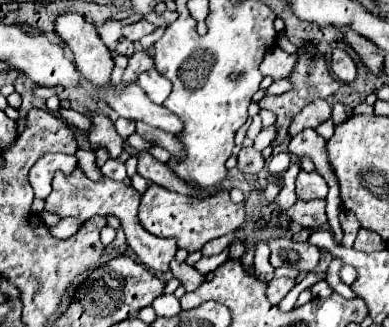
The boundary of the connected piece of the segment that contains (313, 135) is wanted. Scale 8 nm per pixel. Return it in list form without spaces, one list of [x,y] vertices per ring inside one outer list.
[[[303,130],[297,136],[291,138],[289,142],[289,152],[295,156],[307,156],[313,160],[315,168],[321,174],[329,172],[329,160],[327,160],[327,150],[325,150],[325,138],[321,138],[315,130]]]

